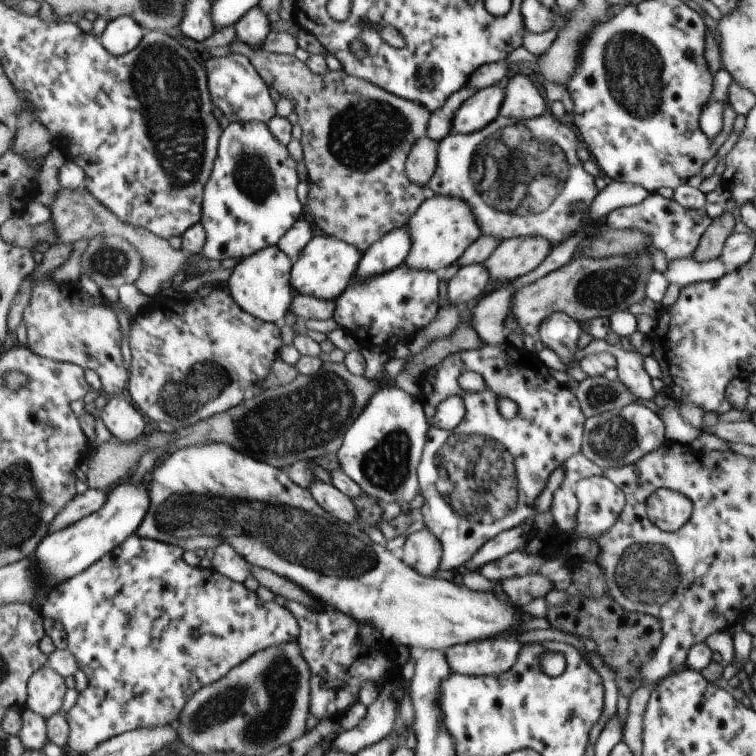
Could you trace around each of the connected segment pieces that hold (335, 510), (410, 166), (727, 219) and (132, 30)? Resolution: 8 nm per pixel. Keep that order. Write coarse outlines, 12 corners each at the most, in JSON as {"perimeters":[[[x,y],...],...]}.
{"perimeters":[[[315,477],[311,493],[331,516],[357,525],[353,502]],[[419,139],[407,178],[423,188],[435,171],[437,144]],[[723,211],[699,238],[692,260],[717,259],[734,226]],[[133,16],[109,22],[100,41],[118,56],[135,51],[146,30]]]}

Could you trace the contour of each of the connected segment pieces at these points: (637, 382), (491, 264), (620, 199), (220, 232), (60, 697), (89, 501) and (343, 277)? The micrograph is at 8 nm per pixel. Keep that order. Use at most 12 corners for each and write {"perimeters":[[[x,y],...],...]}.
{"perimeters":[[[593,339],[573,359],[607,352],[616,360],[617,379],[637,399],[656,395],[643,370],[643,356]],[[541,236],[500,241],[482,263],[495,282],[535,270],[549,252]],[[610,182],[591,203],[585,224],[648,193],[632,183]],[[230,123],[204,191],[204,259],[279,245],[307,216],[289,148]],[[47,665],[31,678],[25,708],[63,712],[65,678]],[[87,489],[63,508],[51,531],[98,512],[110,491]],[[317,232],[294,264],[298,293],[338,300],[355,280],[354,245]]]}

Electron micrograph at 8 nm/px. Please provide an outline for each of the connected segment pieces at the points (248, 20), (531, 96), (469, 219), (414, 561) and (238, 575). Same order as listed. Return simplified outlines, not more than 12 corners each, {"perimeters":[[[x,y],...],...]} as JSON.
{"perimeters":[[[251,8],[235,24],[236,36],[263,49],[271,24],[263,8]],[[513,76],[498,116],[524,122],[544,114],[529,78]],[[427,195],[407,220],[409,270],[442,272],[482,235],[467,202]],[[424,527],[405,536],[406,565],[437,575],[441,542]],[[227,542],[214,550],[216,572],[240,583],[252,564]]]}

